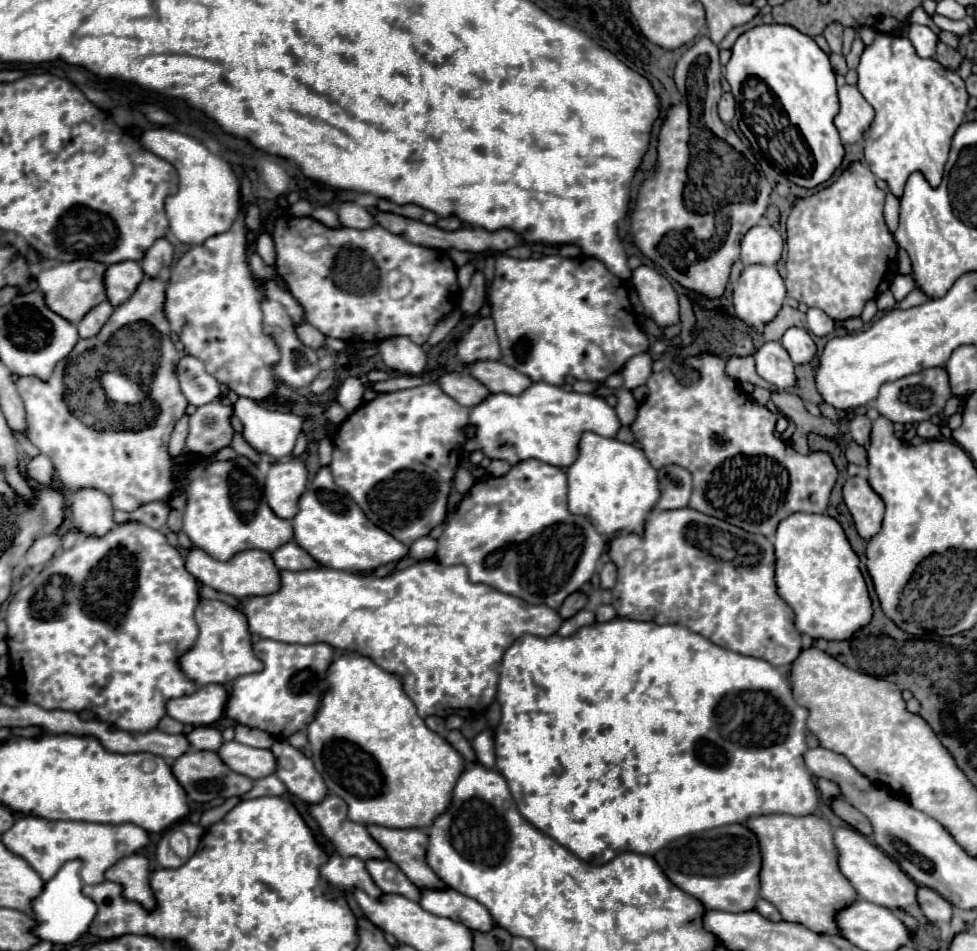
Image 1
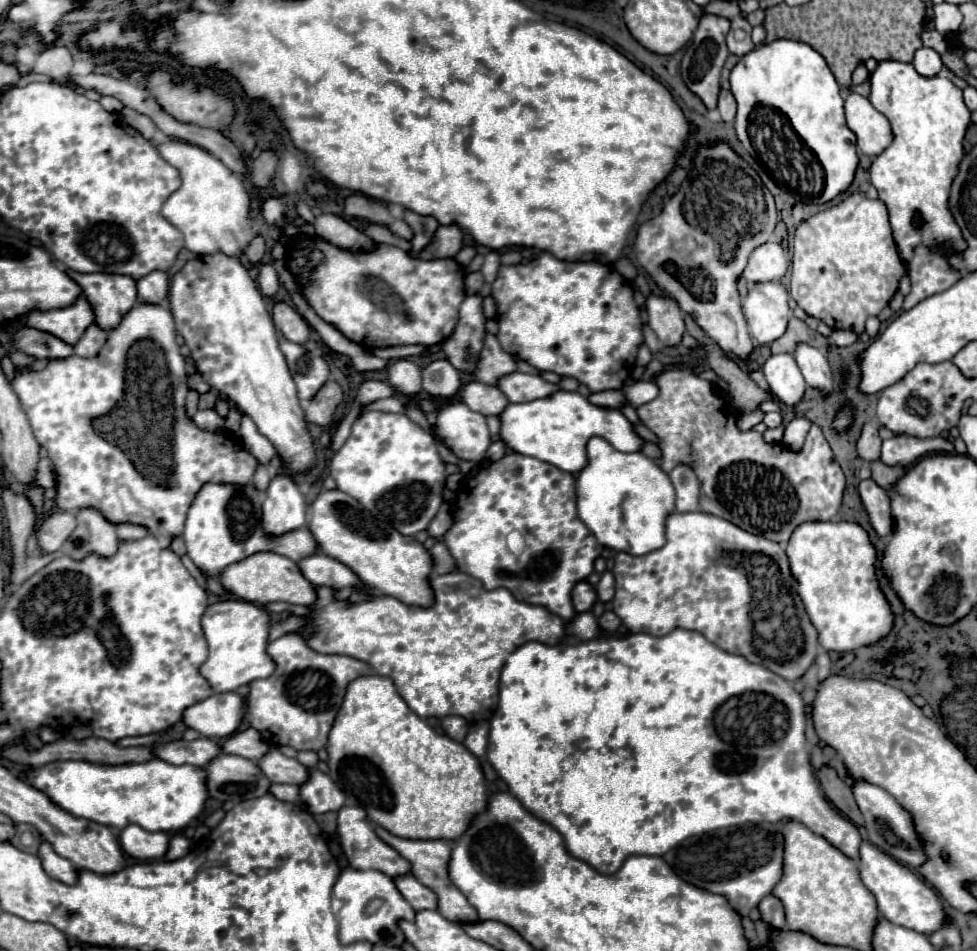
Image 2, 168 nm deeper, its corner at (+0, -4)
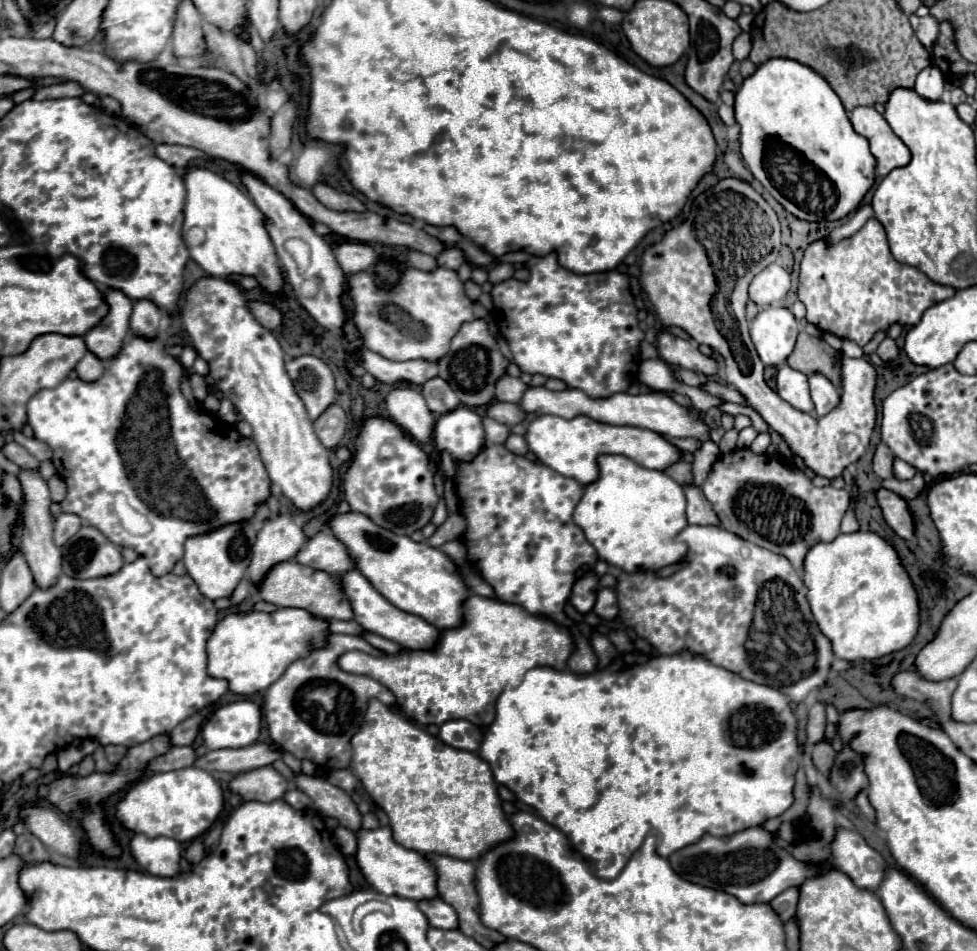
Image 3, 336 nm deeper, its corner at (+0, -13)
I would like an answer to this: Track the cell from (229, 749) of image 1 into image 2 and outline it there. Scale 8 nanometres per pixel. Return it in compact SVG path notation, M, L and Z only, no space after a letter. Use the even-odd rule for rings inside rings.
M271 748L261 760L259 768L271 782L285 782L301 786L309 780L309 768L299 764L295 758L283 756L277 748Z

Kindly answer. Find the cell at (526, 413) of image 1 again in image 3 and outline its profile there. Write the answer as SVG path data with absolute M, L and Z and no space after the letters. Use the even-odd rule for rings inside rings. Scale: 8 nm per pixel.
M539 415L535 417L525 431L525 441L529 445L529 451L549 469L557 471L559 475L571 477L579 483L593 483L597 479L597 455L601 453L613 453L613 455L625 455L633 459L637 465L647 469L663 471L671 463L681 459L679 449L669 445L659 433L629 425L607 425L593 421L591 417L577 415L573 419L563 419L555 415Z

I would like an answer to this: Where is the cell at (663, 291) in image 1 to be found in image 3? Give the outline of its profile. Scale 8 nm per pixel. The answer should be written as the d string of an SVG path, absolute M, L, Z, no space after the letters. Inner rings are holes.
M665 329L659 331L657 335L657 351L659 351L659 357L673 367L683 367L699 375L717 373L717 363L711 357L701 355L699 349L693 347L689 341L679 339Z

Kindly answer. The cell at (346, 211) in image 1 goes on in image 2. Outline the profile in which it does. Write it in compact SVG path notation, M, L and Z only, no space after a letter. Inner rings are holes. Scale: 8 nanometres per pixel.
M367 224L367 226L363 226L363 230L365 230L365 234L371 236L377 244L391 244L391 246L397 246L397 248L401 248L401 250L405 250L405 252L411 250L411 242L409 242L409 240L393 234L393 232L391 232L389 228L385 228L385 226Z

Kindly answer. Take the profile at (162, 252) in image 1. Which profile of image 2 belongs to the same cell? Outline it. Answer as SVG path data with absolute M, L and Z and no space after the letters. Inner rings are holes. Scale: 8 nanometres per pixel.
M155 270L141 280L137 280L137 298L139 302L153 302L153 304L165 304L169 292L169 278L167 272Z

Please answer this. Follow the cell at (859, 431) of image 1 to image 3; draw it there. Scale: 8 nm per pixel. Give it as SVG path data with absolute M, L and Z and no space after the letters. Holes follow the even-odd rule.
M879 443L875 447L875 455L873 455L873 471L875 471L875 475L881 477L881 479L893 477L891 465L893 465L893 451L885 443Z

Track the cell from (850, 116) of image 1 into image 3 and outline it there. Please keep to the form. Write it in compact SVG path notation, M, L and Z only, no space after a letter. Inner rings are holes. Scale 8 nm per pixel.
M857 107L851 111L849 119L853 129L869 141L871 153L877 159L877 175L883 177L893 167L903 167L909 163L909 149L901 143L901 139L897 139L897 135L893 135L879 111L873 107Z

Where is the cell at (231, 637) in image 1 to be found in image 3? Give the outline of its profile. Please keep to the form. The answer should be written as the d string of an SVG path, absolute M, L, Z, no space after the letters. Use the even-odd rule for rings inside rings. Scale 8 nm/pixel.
M277 609L275 613L259 613L259 611L229 613L221 621L217 621L213 633L207 639L207 655L209 655L207 673L213 679L229 681L229 691L237 695L253 695L265 691L285 673L285 669L295 659L305 657L309 653L309 647L321 647L321 643L325 643L327 625L329 623L325 619L313 617L303 609Z

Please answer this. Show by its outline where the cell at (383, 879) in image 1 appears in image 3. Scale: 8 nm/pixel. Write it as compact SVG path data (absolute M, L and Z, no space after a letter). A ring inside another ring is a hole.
M441 897L419 901L419 909L425 913L425 917L429 919L429 925L431 927L457 929L457 913Z

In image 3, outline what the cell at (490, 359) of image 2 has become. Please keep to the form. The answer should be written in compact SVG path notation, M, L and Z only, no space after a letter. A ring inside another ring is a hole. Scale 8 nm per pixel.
M501 375L497 385L495 385L495 399L497 401L509 401L509 403L517 403L517 399L521 399L521 391L525 391L525 383L517 377L511 375Z

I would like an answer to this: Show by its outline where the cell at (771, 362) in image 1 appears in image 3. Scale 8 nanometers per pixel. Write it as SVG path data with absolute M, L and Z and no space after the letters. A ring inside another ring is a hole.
M781 365L777 373L777 395L789 403L791 407L811 413L813 411L813 401L809 395L809 383L807 375L801 371L791 369L789 365Z

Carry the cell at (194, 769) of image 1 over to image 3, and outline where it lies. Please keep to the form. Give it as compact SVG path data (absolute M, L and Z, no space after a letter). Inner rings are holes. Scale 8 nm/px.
M259 767L245 773L235 775L229 781L229 791L239 795L241 801L273 801L281 799L283 793L289 789L289 781L283 777L283 791L281 791L281 777L273 767Z

